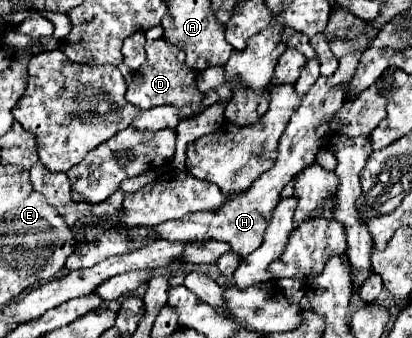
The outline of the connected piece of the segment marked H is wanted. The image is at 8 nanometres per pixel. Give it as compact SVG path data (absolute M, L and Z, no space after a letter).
M350 53L350 57L342 57L342 61L332 77L320 77L310 87L310 91L302 99L300 109L292 115L286 131L280 137L280 147L278 147L280 151L278 151L278 159L276 159L274 167L270 171L262 173L252 183L252 187L246 193L242 193L242 197L230 199L226 205L222 205L222 209L216 209L216 211L202 211L202 213L194 213L190 217L182 217L176 221L164 221L162 225L156 225L158 239L164 239L164 241L206 241L206 239L226 241L226 243L230 243L234 253L238 253L240 257L246 257L254 249L258 249L258 245L262 245L262 241L264 241L266 225L272 217L274 205L278 205L278 201L280 201L282 187L298 171L302 171L306 165L310 165L314 161L316 153L324 147L324 141L326 141L328 129L330 129L330 121L334 119L334 113L338 113L338 109L342 107L342 103L346 99L344 85L350 83L350 77L354 75L354 71L358 67L360 57L362 57L362 53Z

